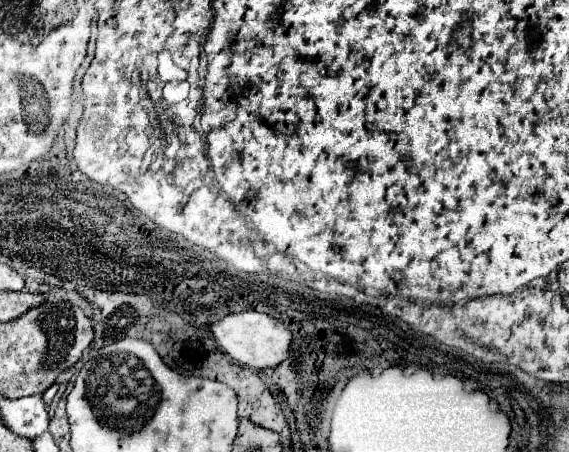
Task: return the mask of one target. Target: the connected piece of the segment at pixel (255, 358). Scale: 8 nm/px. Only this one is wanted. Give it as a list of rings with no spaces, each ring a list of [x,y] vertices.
[[[248,310],[232,316],[224,316],[224,320],[210,326],[210,332],[218,340],[220,348],[228,352],[228,356],[242,366],[248,366],[252,370],[266,370],[280,366],[290,356],[290,344],[292,344],[292,332],[276,318],[270,318],[268,314]]]

